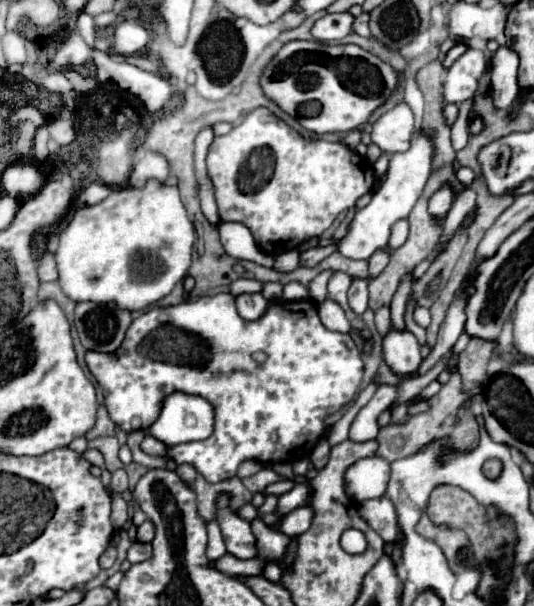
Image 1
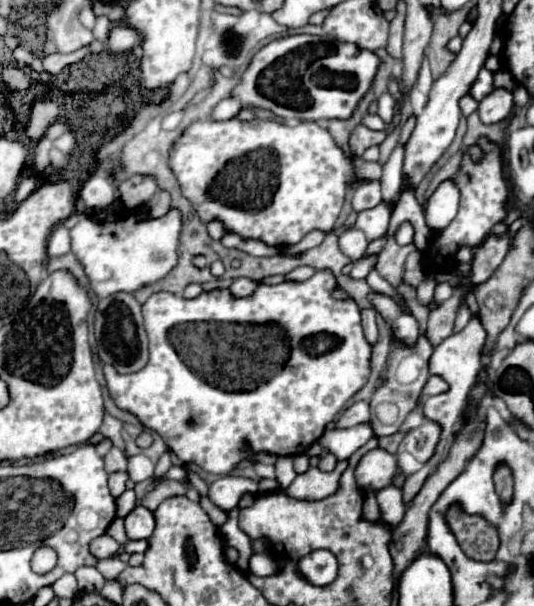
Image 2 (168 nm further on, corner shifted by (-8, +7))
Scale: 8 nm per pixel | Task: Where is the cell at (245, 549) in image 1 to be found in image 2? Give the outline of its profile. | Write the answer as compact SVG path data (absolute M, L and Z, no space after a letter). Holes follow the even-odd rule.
M224 475L208 485L208 499L216 507L226 511L226 507L236 505L242 493L252 493L252 491L258 491L258 481L236 477L236 475Z

